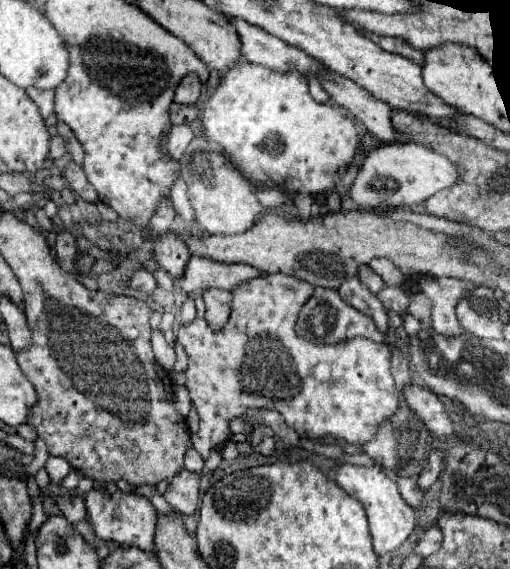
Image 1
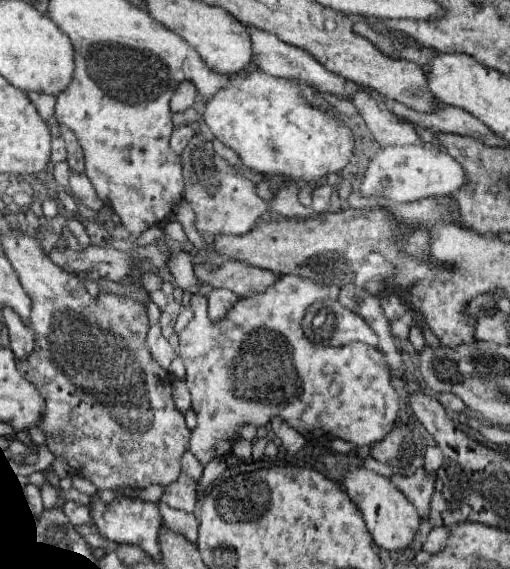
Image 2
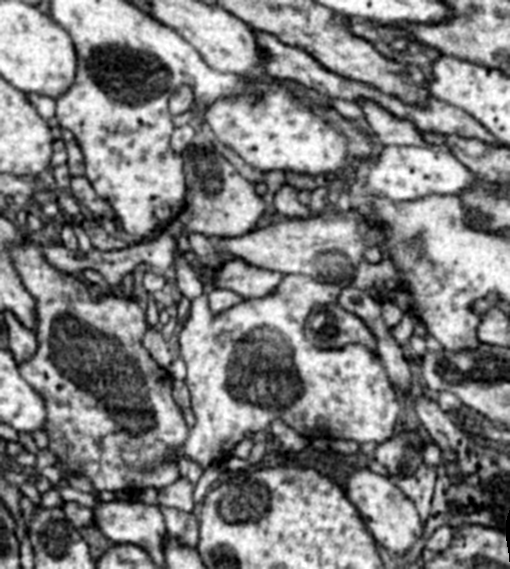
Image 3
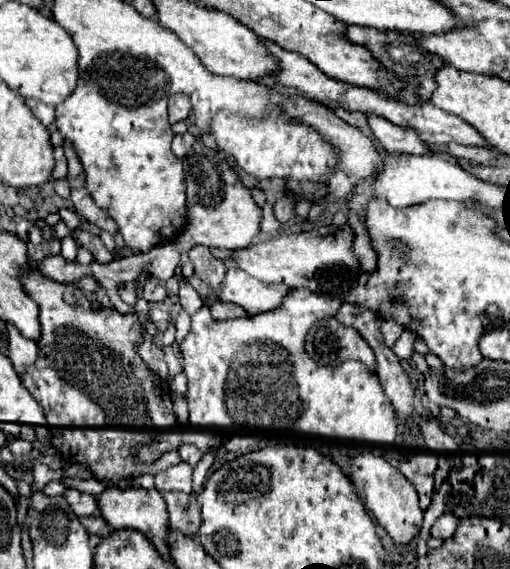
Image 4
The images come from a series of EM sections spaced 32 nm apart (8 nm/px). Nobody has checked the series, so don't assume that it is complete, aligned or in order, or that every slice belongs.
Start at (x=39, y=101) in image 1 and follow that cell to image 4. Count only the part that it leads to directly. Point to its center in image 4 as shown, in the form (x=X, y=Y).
(x=47, y=113)

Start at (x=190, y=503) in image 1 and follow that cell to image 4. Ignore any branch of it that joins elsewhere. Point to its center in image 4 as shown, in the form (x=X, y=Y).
(x=179, y=478)

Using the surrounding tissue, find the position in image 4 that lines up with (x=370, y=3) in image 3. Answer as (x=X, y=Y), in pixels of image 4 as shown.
(x=370, y=9)

